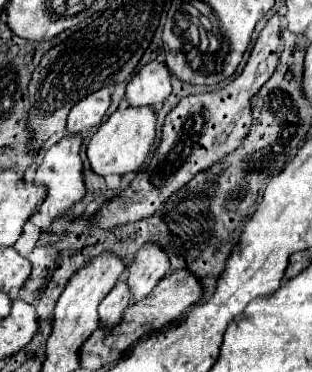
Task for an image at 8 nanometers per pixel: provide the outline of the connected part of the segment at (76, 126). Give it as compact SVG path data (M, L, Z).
M100 89L82 99L80 103L76 103L76 107L72 107L72 111L68 113L68 135L88 133L96 125L100 125L108 105L110 105L108 89Z

